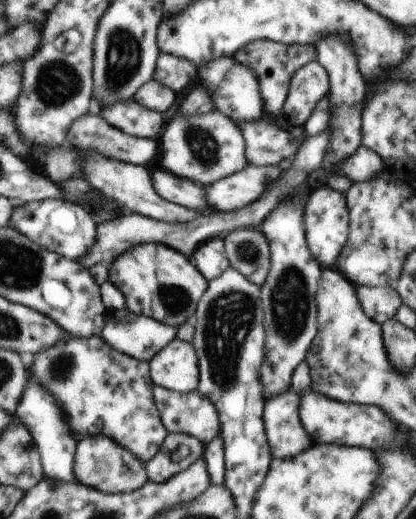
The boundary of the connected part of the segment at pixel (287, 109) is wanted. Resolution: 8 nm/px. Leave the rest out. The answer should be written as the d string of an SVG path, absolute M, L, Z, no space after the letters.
M319 61L297 68L290 80L288 95L282 106L283 116L291 127L303 127L316 104L330 90L330 78Z

